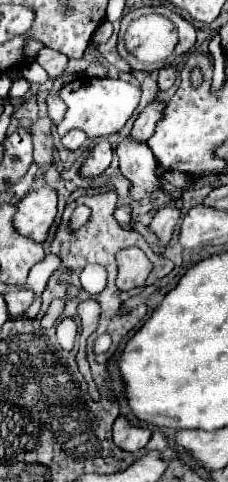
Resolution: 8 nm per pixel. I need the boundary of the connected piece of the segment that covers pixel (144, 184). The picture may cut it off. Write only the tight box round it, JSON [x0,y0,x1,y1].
[117,136,159,198]

